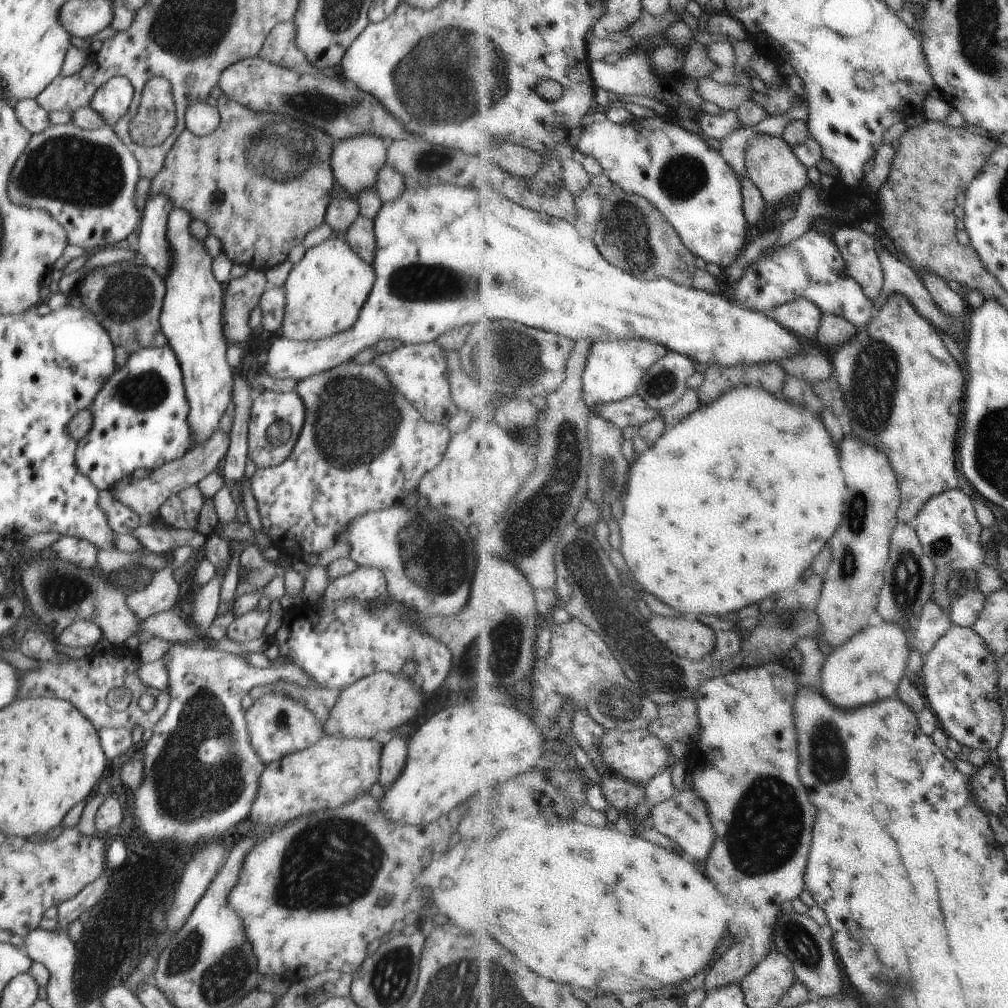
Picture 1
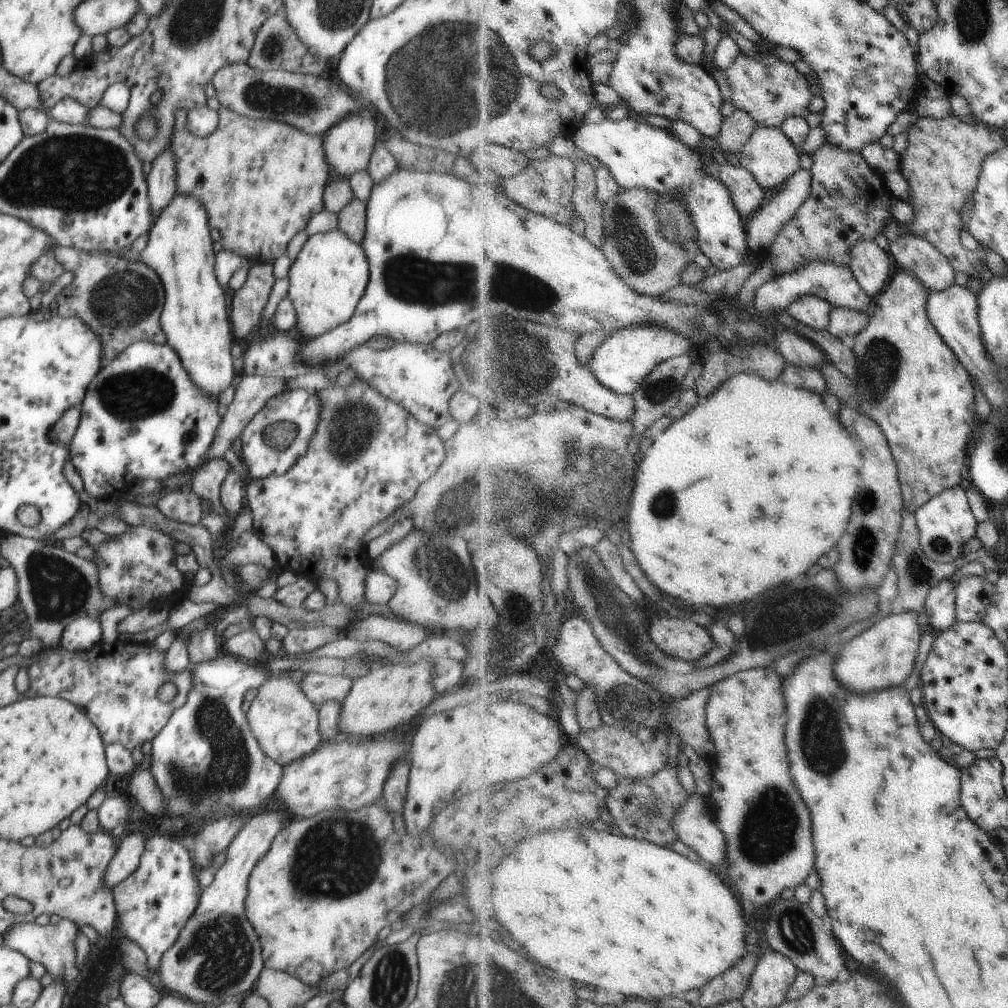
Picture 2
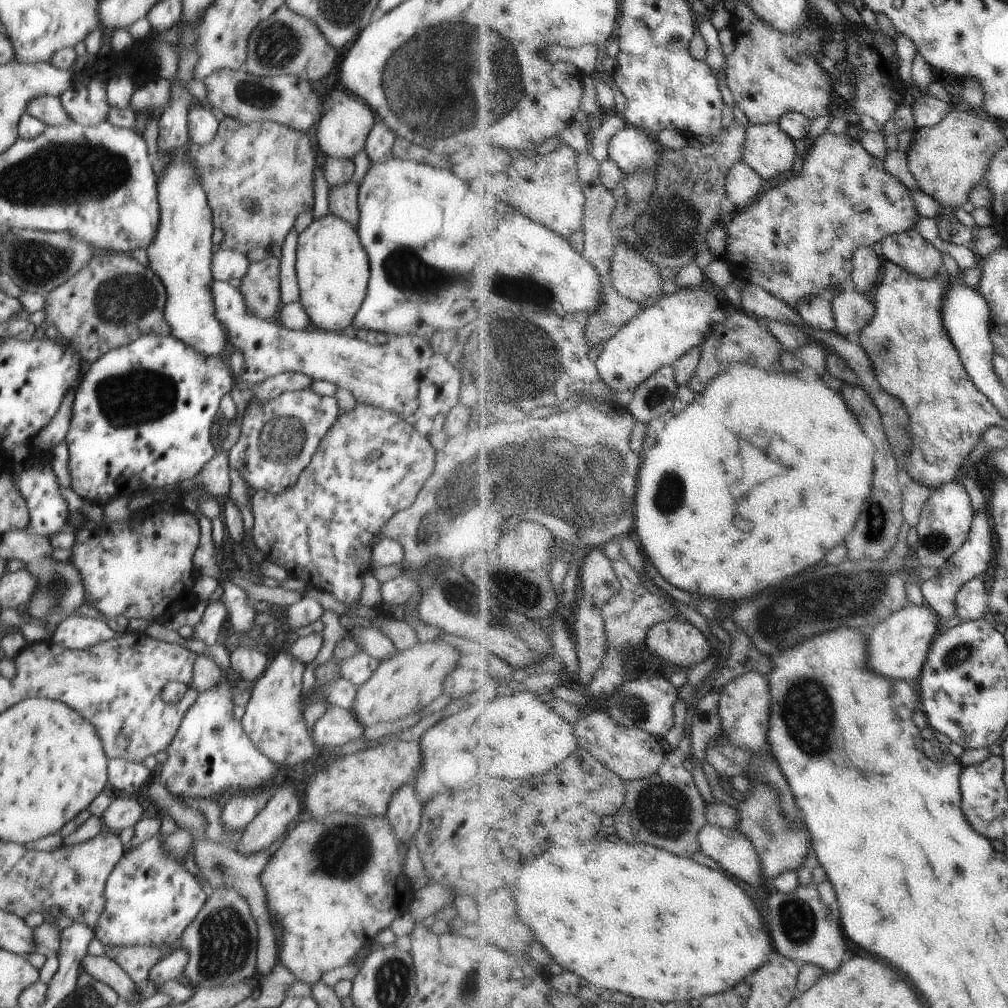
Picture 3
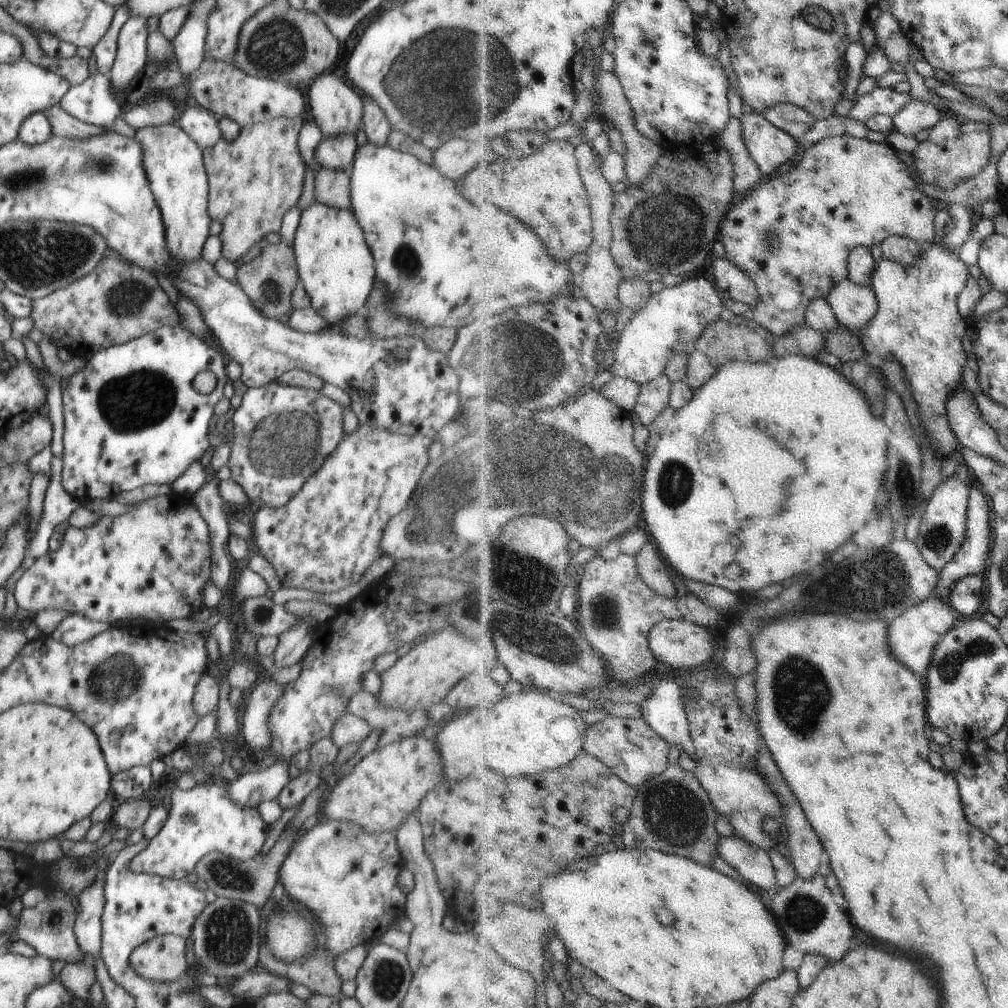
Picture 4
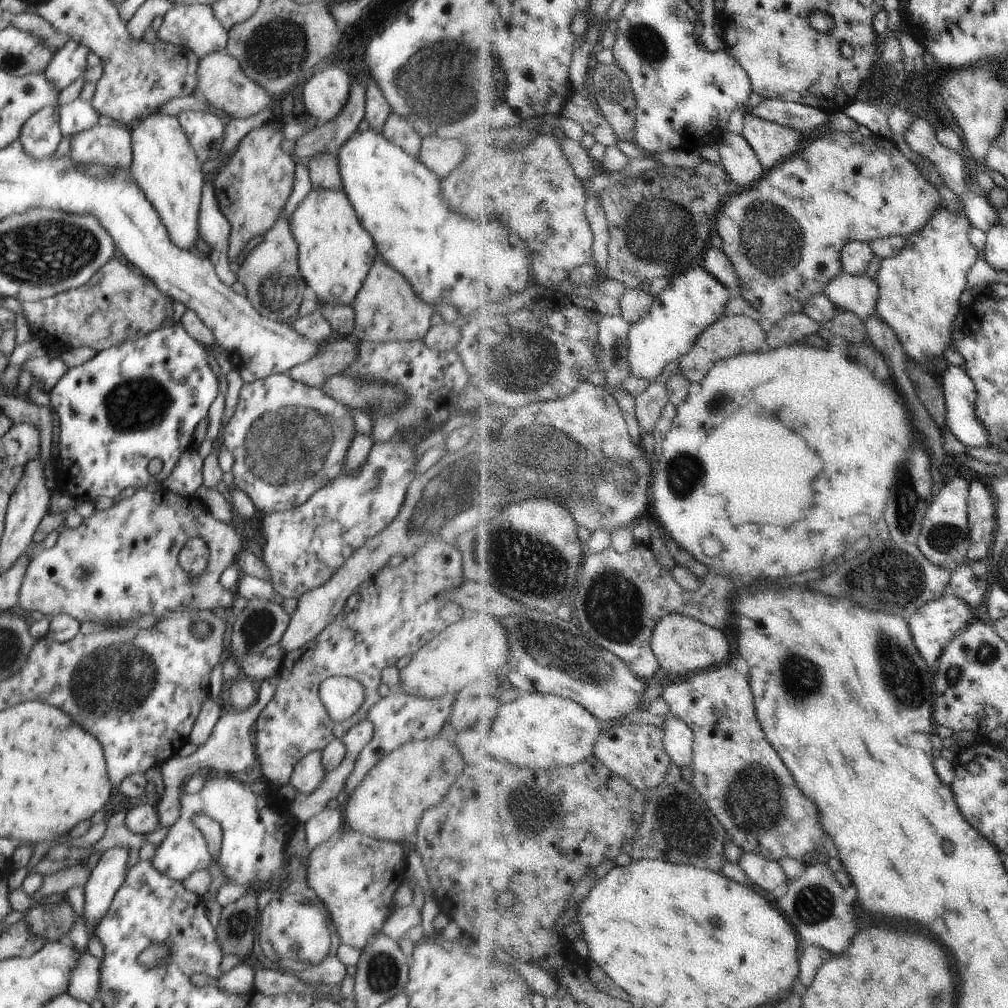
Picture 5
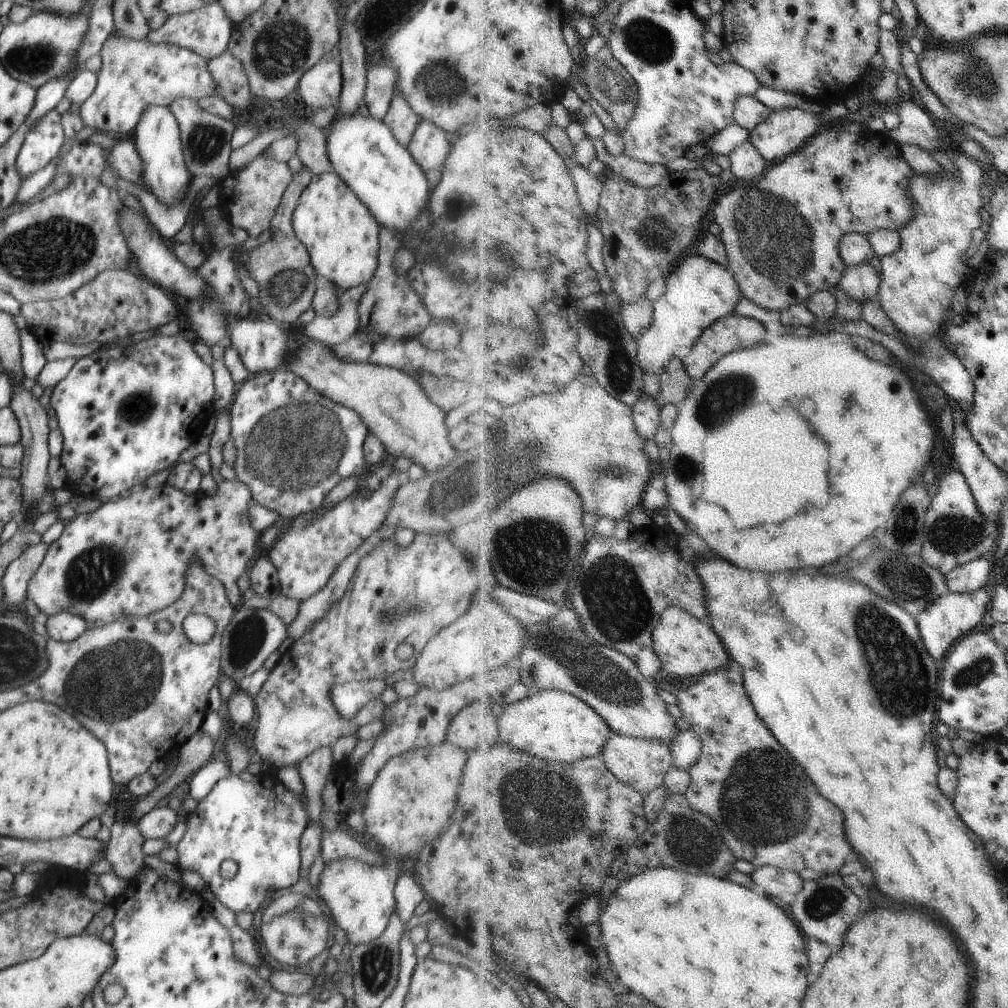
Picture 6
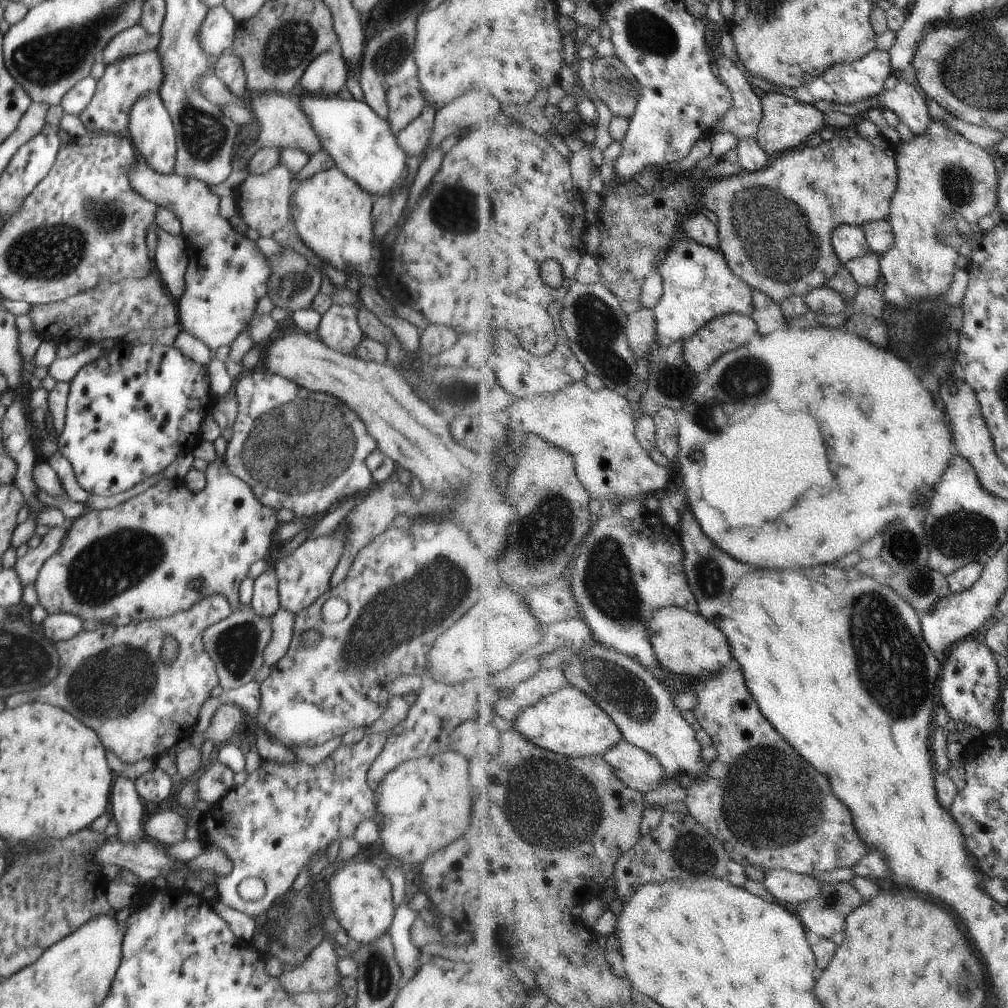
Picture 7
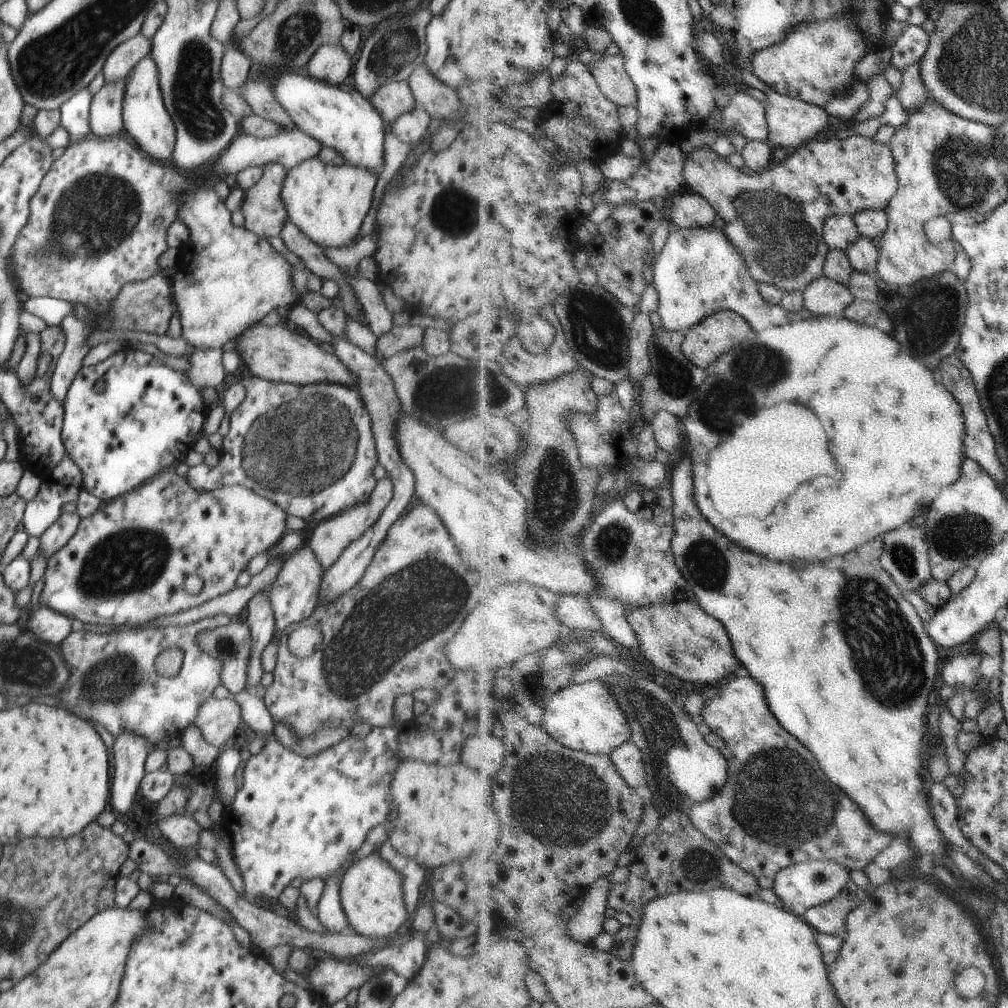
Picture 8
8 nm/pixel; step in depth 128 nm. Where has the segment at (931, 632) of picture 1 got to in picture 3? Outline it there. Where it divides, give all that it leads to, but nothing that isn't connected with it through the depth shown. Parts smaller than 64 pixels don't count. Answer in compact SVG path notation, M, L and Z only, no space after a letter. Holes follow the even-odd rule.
M980 509L972 522L969 538L965 544L954 553L948 562L939 568L936 577L921 584L921 592L925 602L932 607L940 617L953 617L956 614L956 596L962 586L974 577L983 576L992 560L992 528L990 528L989 514L985 509Z

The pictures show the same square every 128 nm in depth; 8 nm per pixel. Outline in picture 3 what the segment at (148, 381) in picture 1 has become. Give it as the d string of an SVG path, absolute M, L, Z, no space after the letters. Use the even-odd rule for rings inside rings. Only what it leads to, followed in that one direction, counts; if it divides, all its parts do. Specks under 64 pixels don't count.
M148 333L139 336L129 345L105 352L98 360L89 365L88 371L84 373L75 388L75 398L71 408L71 423L65 438L69 450L68 472L70 473L70 480L72 480L71 488L80 498L104 506L116 497L128 496L130 494L130 480L138 480L140 484L144 484L148 488L184 482L184 480L193 479L202 470L202 467L211 458L214 458L216 450L214 450L212 440L210 440L210 428L212 428L214 416L218 414L220 399L236 386L233 373L220 355L207 357L204 353L199 353L196 349L190 348L172 334L155 335Z

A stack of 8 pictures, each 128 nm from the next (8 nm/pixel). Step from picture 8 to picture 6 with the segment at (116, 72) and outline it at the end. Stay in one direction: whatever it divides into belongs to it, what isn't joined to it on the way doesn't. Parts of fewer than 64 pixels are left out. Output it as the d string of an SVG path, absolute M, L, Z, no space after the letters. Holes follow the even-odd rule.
M216 1L199 9L170 15L162 27L151 30L144 40L152 44L179 46L210 61L228 50L233 25L220 2Z

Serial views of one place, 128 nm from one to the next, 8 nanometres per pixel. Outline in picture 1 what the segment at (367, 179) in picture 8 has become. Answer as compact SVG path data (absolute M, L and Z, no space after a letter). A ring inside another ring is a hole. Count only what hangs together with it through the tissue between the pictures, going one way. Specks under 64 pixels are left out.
M333 236L308 248L292 270L284 286L286 307L280 324L282 338L316 341L350 330L366 304L376 282L373 266L366 264L343 238Z

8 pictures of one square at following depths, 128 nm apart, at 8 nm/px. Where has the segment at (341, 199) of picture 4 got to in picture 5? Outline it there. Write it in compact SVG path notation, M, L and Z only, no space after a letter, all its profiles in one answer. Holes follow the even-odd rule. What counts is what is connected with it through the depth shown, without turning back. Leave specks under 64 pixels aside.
M328 154L312 156L307 161L309 178L312 189L320 190L343 190L342 176L338 167L337 158Z

